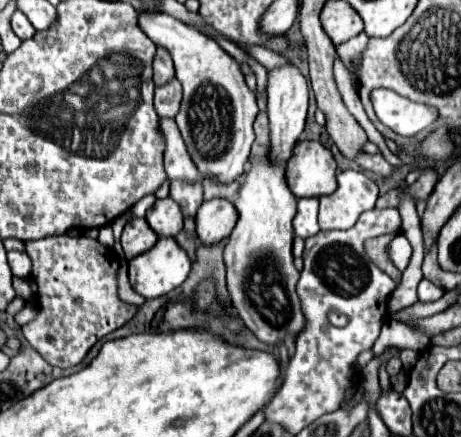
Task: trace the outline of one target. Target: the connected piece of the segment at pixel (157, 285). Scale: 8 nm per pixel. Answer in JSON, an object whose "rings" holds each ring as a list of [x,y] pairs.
{"rings":[[[160,237],[152,249],[130,259],[128,265],[130,265],[128,273],[130,273],[132,289],[136,293],[140,293],[144,299],[154,299],[154,297],[162,297],[162,295],[170,293],[172,289],[180,287],[190,273],[192,261],[186,255],[186,251],[176,243],[174,237]]]}

